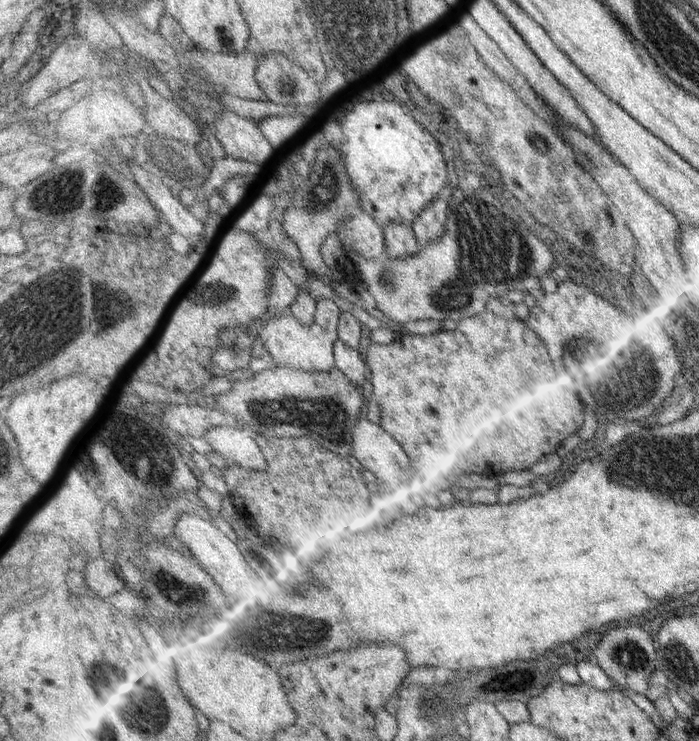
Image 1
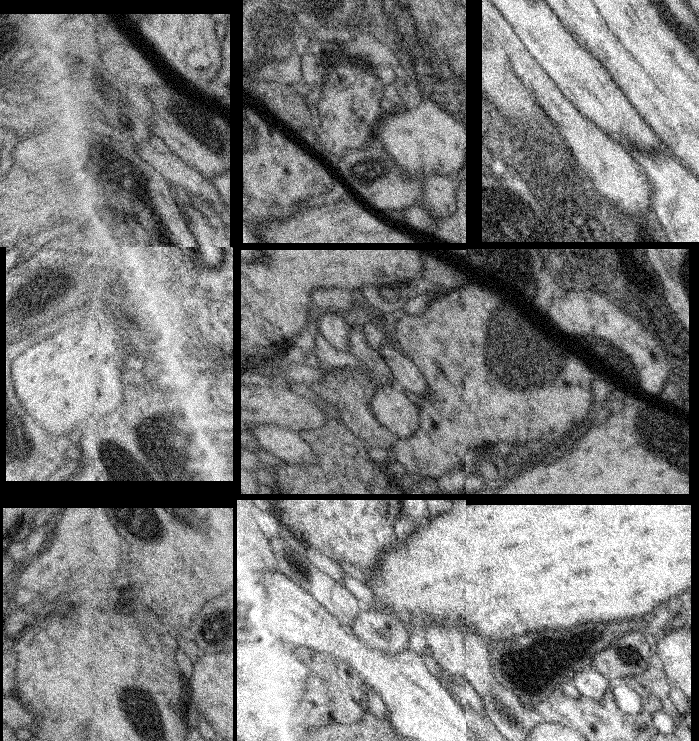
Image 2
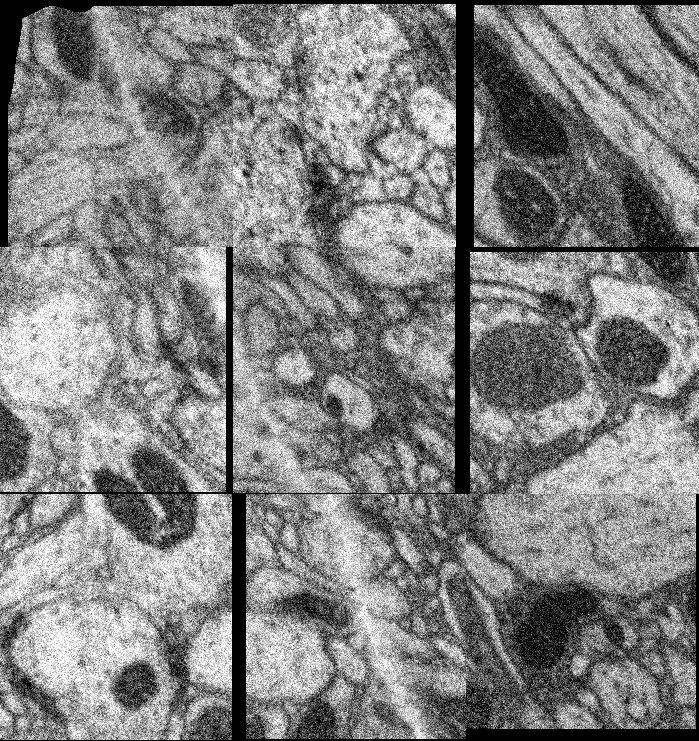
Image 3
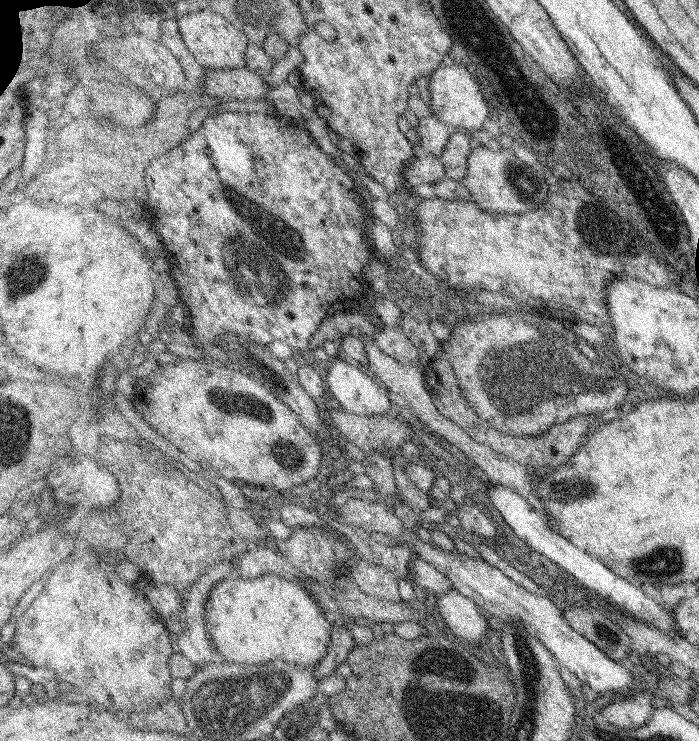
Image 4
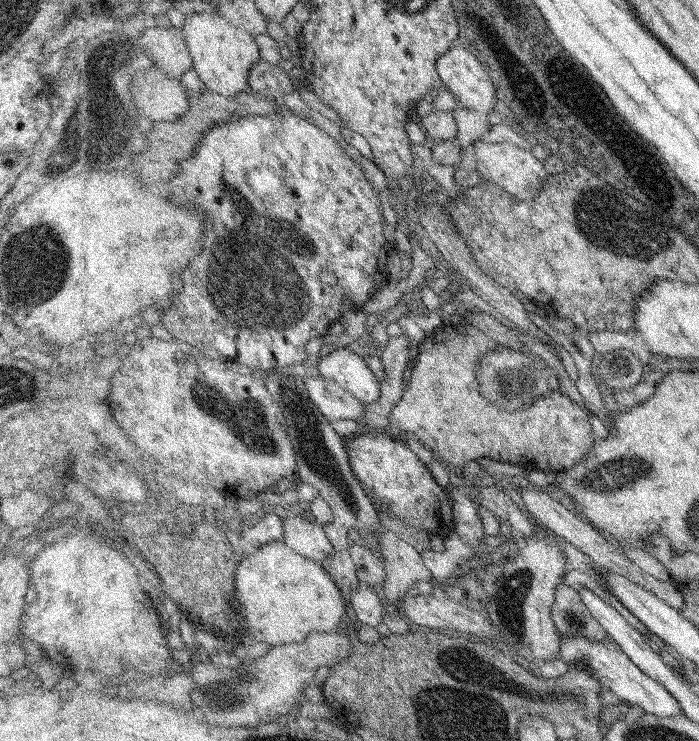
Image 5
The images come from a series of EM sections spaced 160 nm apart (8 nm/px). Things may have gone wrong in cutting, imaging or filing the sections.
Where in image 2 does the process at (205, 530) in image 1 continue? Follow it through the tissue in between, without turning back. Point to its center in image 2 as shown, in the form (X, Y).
(424, 710)

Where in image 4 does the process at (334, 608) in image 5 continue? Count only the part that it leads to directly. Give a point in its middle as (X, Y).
(253, 622)

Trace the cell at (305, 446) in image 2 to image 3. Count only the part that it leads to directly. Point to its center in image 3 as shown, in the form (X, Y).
(326, 480)

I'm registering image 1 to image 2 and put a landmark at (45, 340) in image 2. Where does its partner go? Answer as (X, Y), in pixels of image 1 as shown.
(38, 366)

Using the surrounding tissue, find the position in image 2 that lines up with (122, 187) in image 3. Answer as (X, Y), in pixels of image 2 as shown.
(113, 165)

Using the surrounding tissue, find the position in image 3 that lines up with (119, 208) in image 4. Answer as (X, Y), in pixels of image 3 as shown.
(130, 222)

